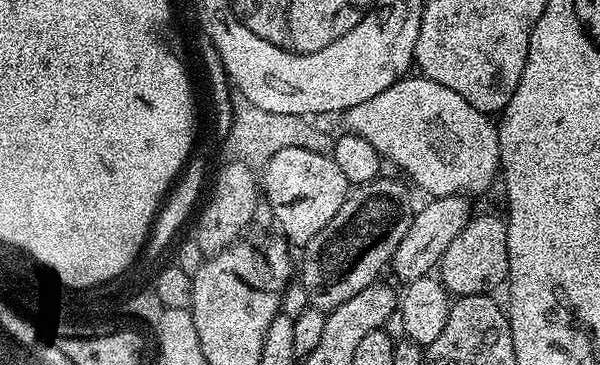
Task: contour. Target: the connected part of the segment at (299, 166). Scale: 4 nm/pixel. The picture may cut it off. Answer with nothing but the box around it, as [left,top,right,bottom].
[262,147,349,247]

